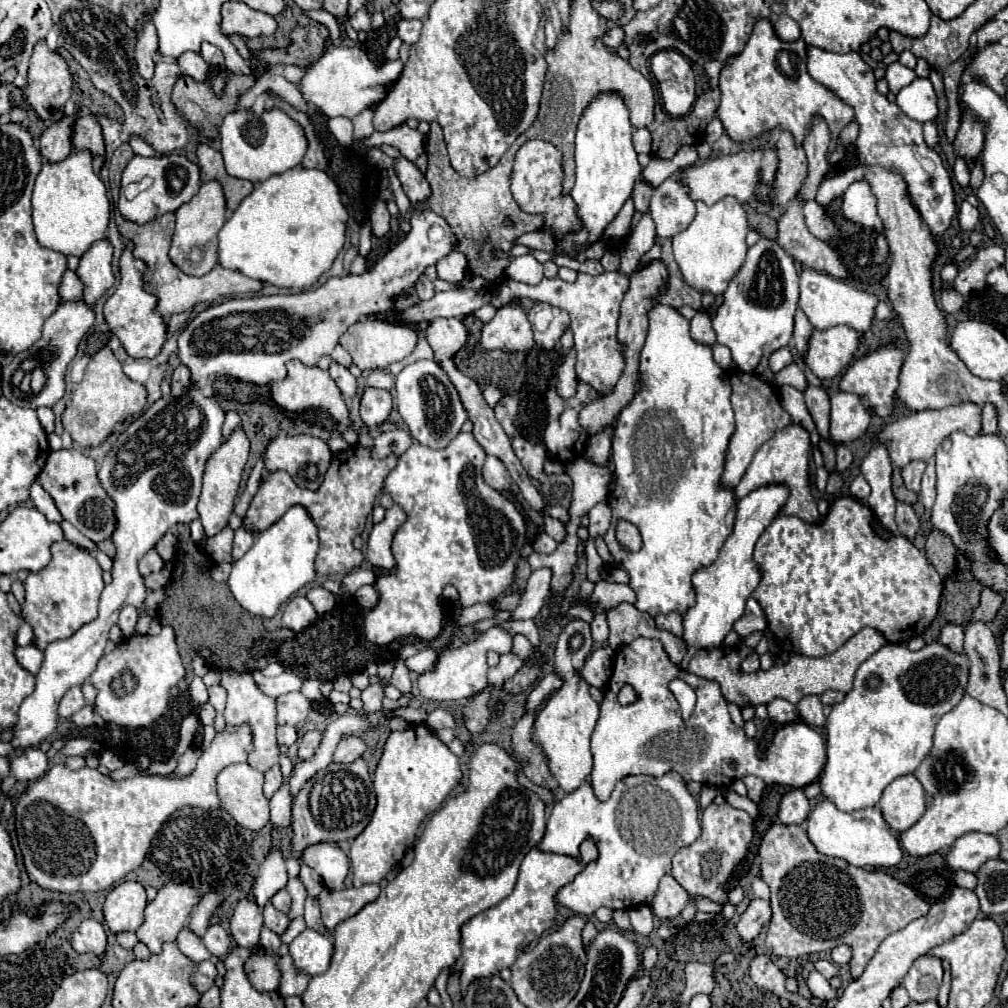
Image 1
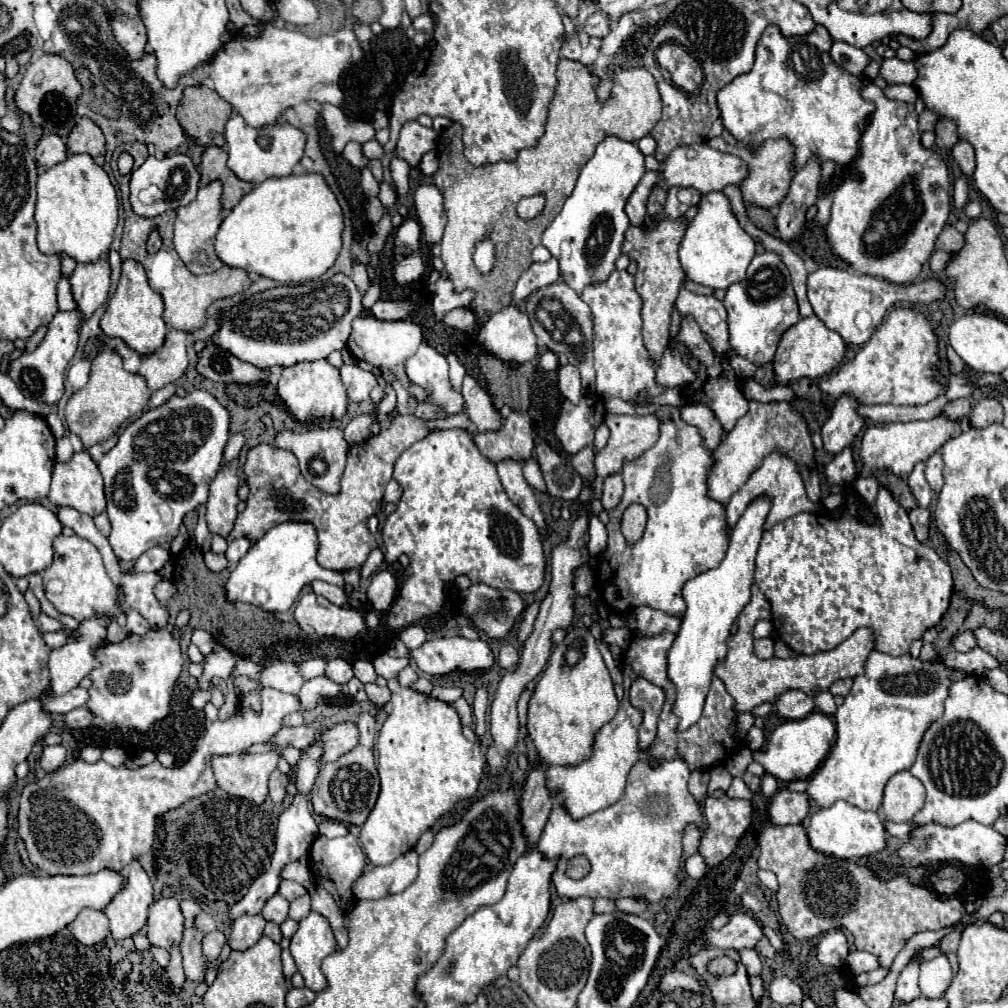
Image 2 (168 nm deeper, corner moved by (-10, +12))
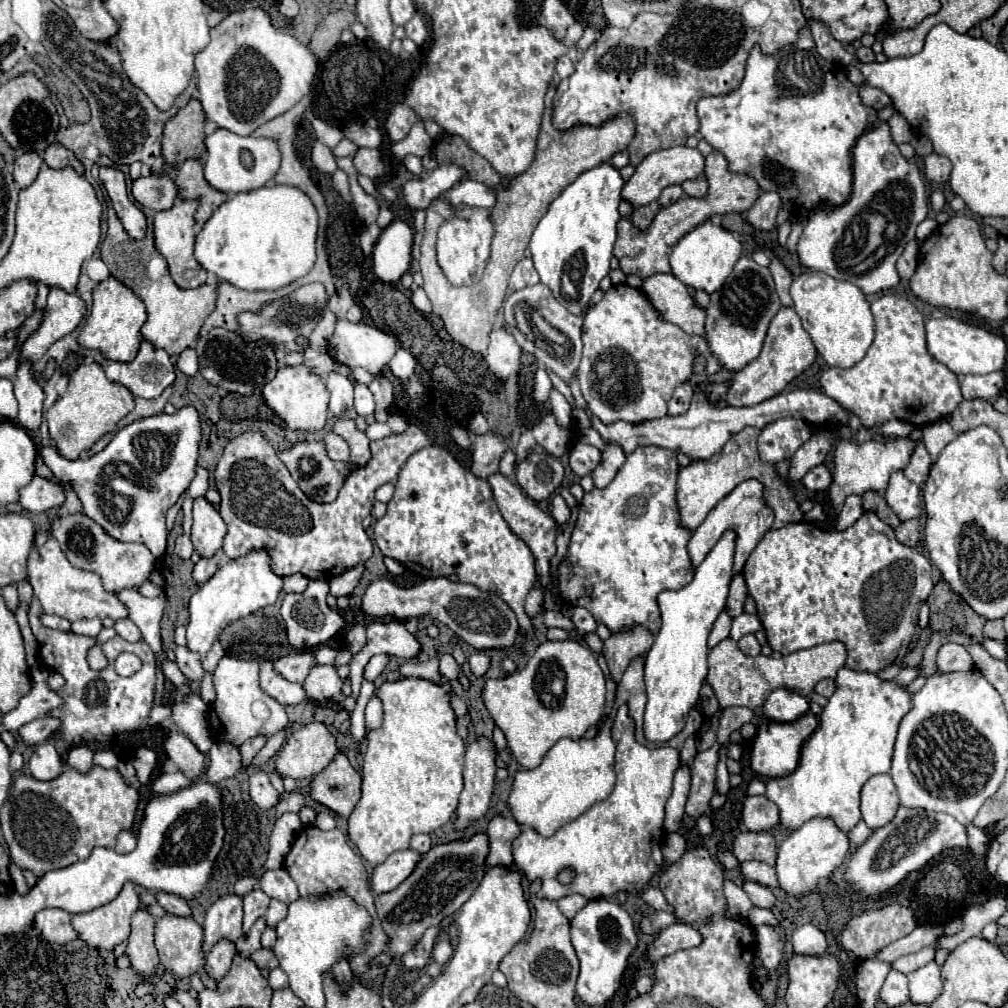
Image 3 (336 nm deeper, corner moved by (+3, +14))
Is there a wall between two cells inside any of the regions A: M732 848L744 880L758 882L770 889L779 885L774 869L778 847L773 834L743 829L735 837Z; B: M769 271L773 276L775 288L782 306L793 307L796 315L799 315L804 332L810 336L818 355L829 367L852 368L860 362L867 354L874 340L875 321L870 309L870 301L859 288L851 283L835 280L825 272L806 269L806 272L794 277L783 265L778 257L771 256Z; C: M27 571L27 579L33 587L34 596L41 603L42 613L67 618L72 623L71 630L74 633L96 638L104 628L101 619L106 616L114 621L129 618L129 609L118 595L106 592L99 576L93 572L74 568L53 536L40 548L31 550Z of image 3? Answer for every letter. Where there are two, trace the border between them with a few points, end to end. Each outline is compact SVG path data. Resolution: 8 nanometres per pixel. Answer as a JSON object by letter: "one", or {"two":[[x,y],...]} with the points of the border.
{"A":{"two":[[740,863],[746,860],[757,860],[764,861],[773,867]]},"B":{"two":[[794,277],[789,287],[792,306]]},"C":{"two":[[100,619],[96,616],[74,619],[71,622]]}}

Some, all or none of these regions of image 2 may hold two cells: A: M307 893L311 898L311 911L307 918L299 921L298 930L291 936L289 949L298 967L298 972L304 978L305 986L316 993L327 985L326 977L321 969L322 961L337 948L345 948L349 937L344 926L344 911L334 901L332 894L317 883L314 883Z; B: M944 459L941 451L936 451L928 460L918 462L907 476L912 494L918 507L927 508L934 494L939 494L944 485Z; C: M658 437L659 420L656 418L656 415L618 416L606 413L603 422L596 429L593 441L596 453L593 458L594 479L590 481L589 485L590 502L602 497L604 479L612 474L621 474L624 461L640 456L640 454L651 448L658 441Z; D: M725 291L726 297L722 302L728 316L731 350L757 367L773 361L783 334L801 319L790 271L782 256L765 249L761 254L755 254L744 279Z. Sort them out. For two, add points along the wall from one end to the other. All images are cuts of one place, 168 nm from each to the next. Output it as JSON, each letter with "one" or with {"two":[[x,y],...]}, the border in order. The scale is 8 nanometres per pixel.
{"A":{"two":[[311,911],[319,913],[328,922],[337,947]]},"B":{"two":[[925,461],[925,479],[934,493]]},"C":{"two":[[603,420],[609,429],[609,433],[605,444],[596,452]]},"D":"one"}

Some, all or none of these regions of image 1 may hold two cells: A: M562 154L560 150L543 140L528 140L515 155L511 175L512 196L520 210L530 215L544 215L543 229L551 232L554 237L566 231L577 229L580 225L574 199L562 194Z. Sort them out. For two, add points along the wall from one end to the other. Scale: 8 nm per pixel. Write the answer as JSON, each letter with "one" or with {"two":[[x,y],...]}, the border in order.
{"A":"one"}

